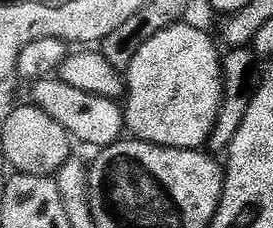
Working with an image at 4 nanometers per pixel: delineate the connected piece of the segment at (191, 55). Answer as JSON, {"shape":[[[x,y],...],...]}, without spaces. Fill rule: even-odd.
{"shape":[[[181,21],[170,29],[162,29],[158,37],[142,45],[126,72],[126,127],[135,138],[159,147],[181,147],[183,151],[207,144],[224,96],[222,51],[217,40],[213,36],[212,39],[206,32],[191,27],[188,21]]]}

